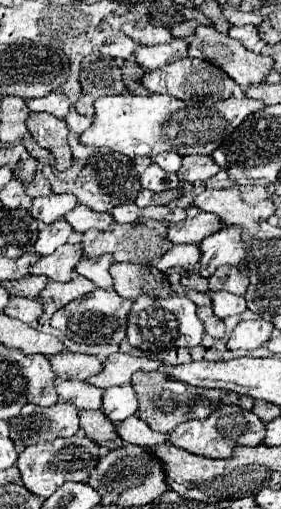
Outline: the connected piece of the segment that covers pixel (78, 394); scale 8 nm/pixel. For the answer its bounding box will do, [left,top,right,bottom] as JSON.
[56,379,102,409]

